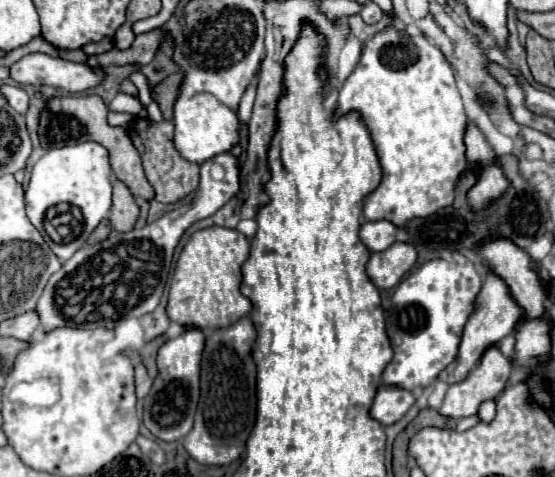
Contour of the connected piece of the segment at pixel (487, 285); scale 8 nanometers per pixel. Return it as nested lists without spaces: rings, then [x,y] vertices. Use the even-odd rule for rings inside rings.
[[[487,271],[485,277],[483,277],[481,291],[479,291],[479,295],[475,299],[475,309],[469,315],[469,319],[465,323],[465,329],[463,329],[463,337],[461,337],[461,345],[459,345],[459,355],[457,355],[457,359],[449,367],[445,367],[441,371],[439,377],[443,381],[447,381],[447,383],[457,383],[457,381],[465,379],[467,373],[475,367],[475,363],[481,359],[483,351],[487,347],[495,345],[497,341],[501,341],[505,335],[513,333],[513,329],[523,319],[523,315],[525,315],[525,311],[513,299],[507,283],[499,275],[495,275],[493,271]]]

